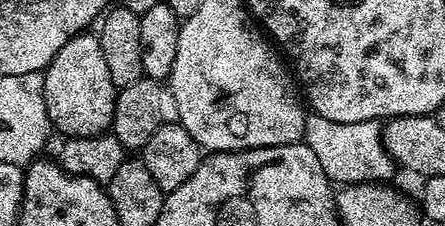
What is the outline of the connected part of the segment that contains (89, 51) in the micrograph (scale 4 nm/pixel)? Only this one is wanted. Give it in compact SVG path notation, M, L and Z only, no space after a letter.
M95 32L79 33L54 55L54 59L43 70L44 102L51 128L65 138L96 137L99 133L109 132L114 119L114 103L117 87L106 71L106 61L102 59L102 47Z

